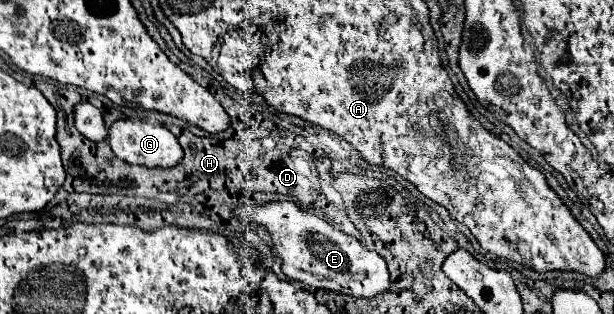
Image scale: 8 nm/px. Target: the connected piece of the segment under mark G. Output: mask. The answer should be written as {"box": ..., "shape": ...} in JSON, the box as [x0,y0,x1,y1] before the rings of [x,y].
{"box":[109,118,183,166],"shape":[[[121,118],[115,120],[109,128],[109,144],[117,158],[139,164],[139,166],[175,166],[183,158],[183,150],[177,142],[177,138],[163,126],[163,124],[151,124],[141,118]]]}

